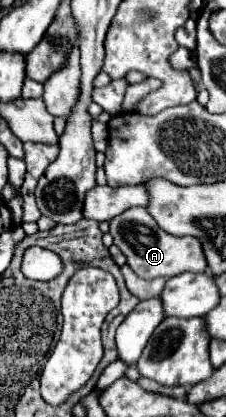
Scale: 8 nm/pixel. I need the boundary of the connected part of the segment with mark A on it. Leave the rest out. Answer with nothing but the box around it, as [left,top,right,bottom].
[110,207,208,279]

